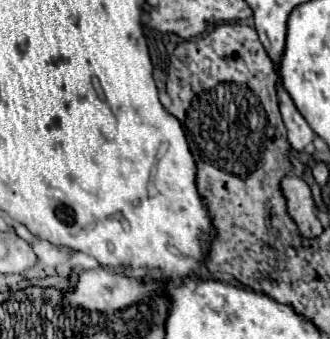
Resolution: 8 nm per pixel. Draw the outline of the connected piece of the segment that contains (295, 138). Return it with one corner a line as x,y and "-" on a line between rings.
277,79
277,97
279,97
279,109
281,109
281,117
283,123
287,127
287,141
291,145
293,151
303,151
311,139
313,139
313,131
307,125
307,121
303,119
303,115
297,111
291,95
285,91
281,79

